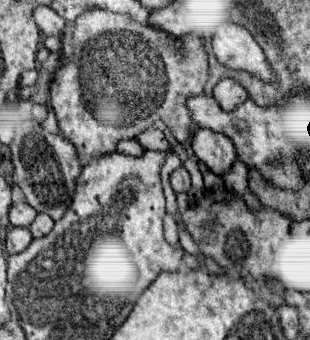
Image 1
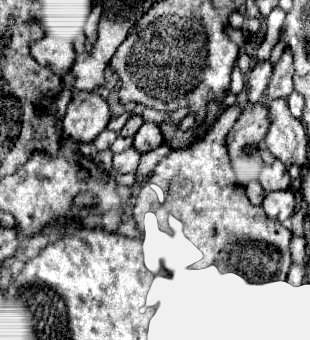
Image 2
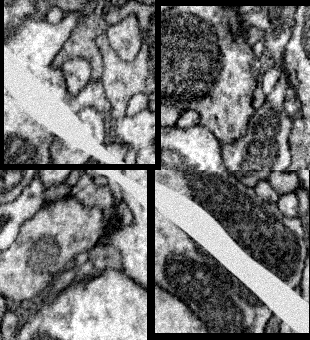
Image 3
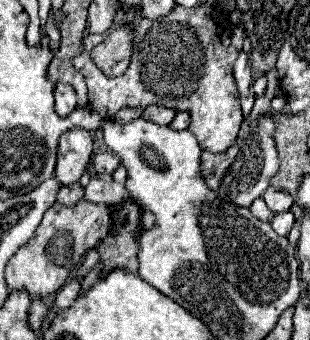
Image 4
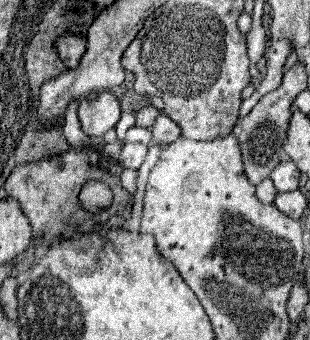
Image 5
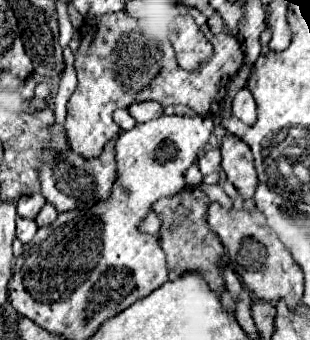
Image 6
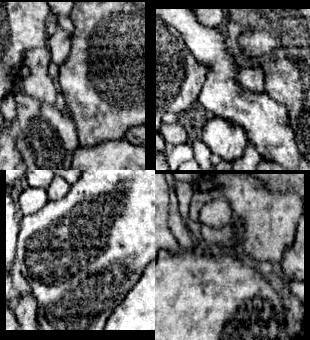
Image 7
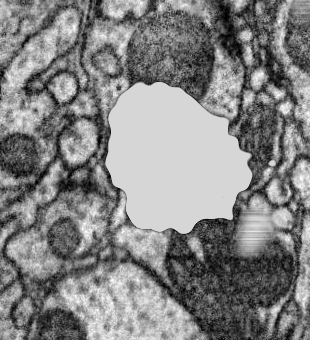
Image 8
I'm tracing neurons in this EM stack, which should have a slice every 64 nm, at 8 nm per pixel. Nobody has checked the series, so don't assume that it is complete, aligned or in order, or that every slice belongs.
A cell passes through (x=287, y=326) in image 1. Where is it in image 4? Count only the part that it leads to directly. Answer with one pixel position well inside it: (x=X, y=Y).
(x=38, y=312)

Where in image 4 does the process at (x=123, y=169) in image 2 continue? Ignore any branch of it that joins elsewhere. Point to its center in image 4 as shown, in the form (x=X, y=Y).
(x=104, y=163)

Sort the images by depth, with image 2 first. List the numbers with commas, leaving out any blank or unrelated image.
2, 5, 7, 1, 8, 3, 4, 6

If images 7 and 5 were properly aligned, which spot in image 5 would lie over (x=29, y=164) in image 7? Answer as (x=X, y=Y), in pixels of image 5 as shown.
(x=280, y=159)

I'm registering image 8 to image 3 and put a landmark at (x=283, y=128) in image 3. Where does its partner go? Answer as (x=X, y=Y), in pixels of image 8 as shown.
(x=274, y=128)

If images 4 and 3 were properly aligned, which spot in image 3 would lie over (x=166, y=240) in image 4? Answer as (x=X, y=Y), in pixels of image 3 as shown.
(x=159, y=238)

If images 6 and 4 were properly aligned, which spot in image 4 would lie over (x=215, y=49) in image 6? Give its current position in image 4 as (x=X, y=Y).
(x=94, y=49)

